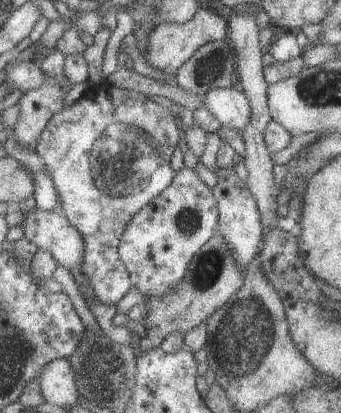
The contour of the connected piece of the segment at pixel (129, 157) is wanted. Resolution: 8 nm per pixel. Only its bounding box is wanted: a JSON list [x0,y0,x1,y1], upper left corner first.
[36,81,184,306]

